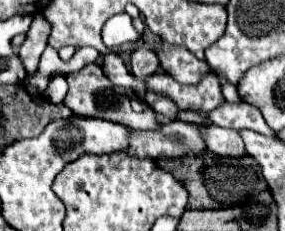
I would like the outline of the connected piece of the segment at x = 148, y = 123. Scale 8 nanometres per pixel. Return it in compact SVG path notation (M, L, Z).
M91 63L87 67L83 67L81 71L75 71L75 73L69 73L67 77L67 85L69 85L69 91L63 99L63 103L75 113L75 115L81 115L81 117L99 117L99 119L107 119L107 121L117 121L117 123L123 123L131 129L155 129L155 125L159 125L155 113L149 109L149 105L131 95L129 91L125 91L123 87L117 87L113 85L107 75L103 73L101 65L97 63Z

